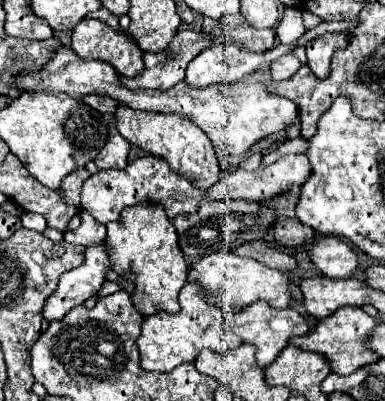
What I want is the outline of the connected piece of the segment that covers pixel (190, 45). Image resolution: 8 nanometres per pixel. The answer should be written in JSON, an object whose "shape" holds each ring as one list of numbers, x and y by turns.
{"shape":[[180,31,164,51,144,53,144,65,146,65,144,73,138,75,138,77,132,77,132,79,122,77,122,83,128,89,160,89,160,91,168,91,168,89,172,89,176,83,180,83,184,79,184,71,186,71,188,63,206,47,210,47,210,39,204,37,202,33,198,33,198,31]]}

